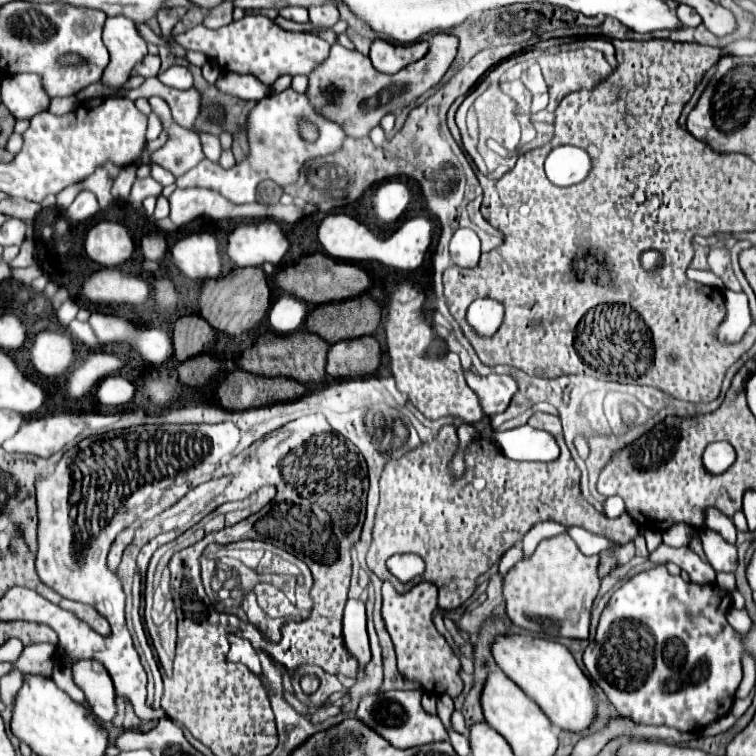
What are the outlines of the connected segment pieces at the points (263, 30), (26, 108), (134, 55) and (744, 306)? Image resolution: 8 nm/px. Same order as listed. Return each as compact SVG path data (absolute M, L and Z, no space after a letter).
M246 14L242 20L228 24L226 28L208 30L204 26L196 26L184 34L174 38L178 44L190 50L198 50L206 54L218 66L226 66L238 74L254 74L266 86L272 86L280 76L290 74L308 74L322 58L326 58L330 44L314 34L286 32L274 20L262 14Z
M18 74L2 80L2 104L14 118L32 118L34 114L48 110L50 98L42 90L36 74Z
M126 16L108 18L102 38L110 52L110 64L106 66L102 80L108 86L120 86L128 82L132 68L146 58L148 42L138 32L136 22Z
M731 290L723 291L726 306L726 318L720 324L716 336L724 344L736 344L744 338L746 330L752 326L747 296Z

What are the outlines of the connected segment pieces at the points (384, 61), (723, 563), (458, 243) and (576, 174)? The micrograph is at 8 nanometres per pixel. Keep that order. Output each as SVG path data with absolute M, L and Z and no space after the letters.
M374 40L370 48L370 60L376 70L402 70L410 62L424 58L428 52L428 42L414 42L410 46L392 44L386 40Z
M700 530L700 540L708 562L716 572L736 572L738 562L734 544L728 544L720 534L714 534L714 530Z
M458 228L450 240L450 254L456 266L472 268L480 260L480 238L470 228Z
M556 146L546 158L546 176L556 186L584 182L592 170L592 156L578 146Z

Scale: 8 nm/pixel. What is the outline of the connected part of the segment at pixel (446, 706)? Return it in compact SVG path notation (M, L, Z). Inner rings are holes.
M440 696L440 698L438 698L438 716L440 716L440 720L444 722L446 730L452 730L452 722L450 722L452 712L454 712L454 702L452 702L452 698L450 698L450 696Z

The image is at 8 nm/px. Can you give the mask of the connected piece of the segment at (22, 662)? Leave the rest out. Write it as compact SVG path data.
M34 644L26 646L16 666L24 670L26 674L40 674L40 676L52 676L54 668L54 654L56 648L50 644Z

